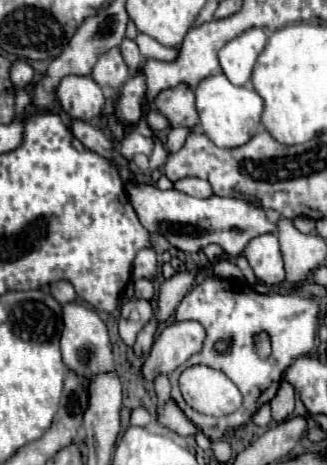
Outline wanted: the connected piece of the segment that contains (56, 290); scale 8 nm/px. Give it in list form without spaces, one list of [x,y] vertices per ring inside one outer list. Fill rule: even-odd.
[[[55,281],[55,283],[51,283],[51,295],[53,295],[61,305],[71,303],[71,301],[75,301],[75,297],[77,297],[77,293],[75,293],[75,289],[73,289],[73,285],[71,285],[69,281]]]

